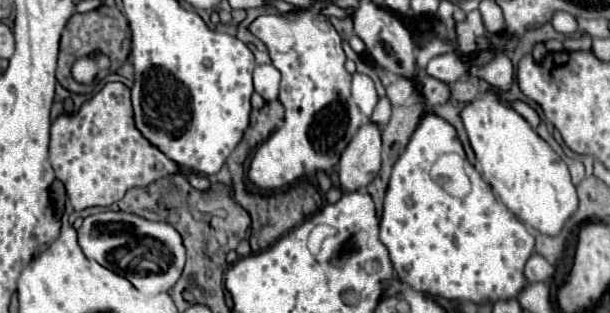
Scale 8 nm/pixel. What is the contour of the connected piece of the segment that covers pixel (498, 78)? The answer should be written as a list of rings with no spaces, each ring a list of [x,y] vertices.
[[[497,55],[487,67],[483,67],[479,71],[479,77],[489,81],[491,87],[497,87],[497,89],[507,89],[505,85],[511,85],[513,81],[513,65],[511,65],[511,59],[507,55]]]

